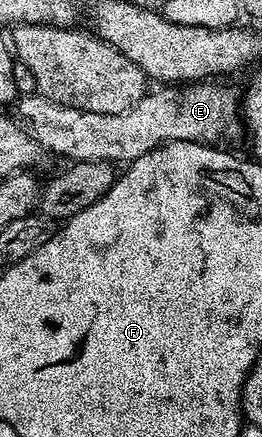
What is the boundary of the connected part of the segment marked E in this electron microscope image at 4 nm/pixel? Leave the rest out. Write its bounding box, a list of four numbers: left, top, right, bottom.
[16,83,241,164]

